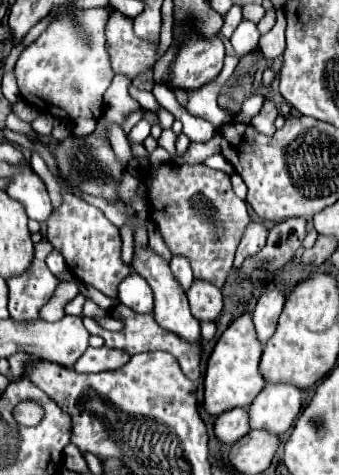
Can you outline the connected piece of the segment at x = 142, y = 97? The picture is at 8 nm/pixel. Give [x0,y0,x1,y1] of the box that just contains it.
[129,84,161,111]

